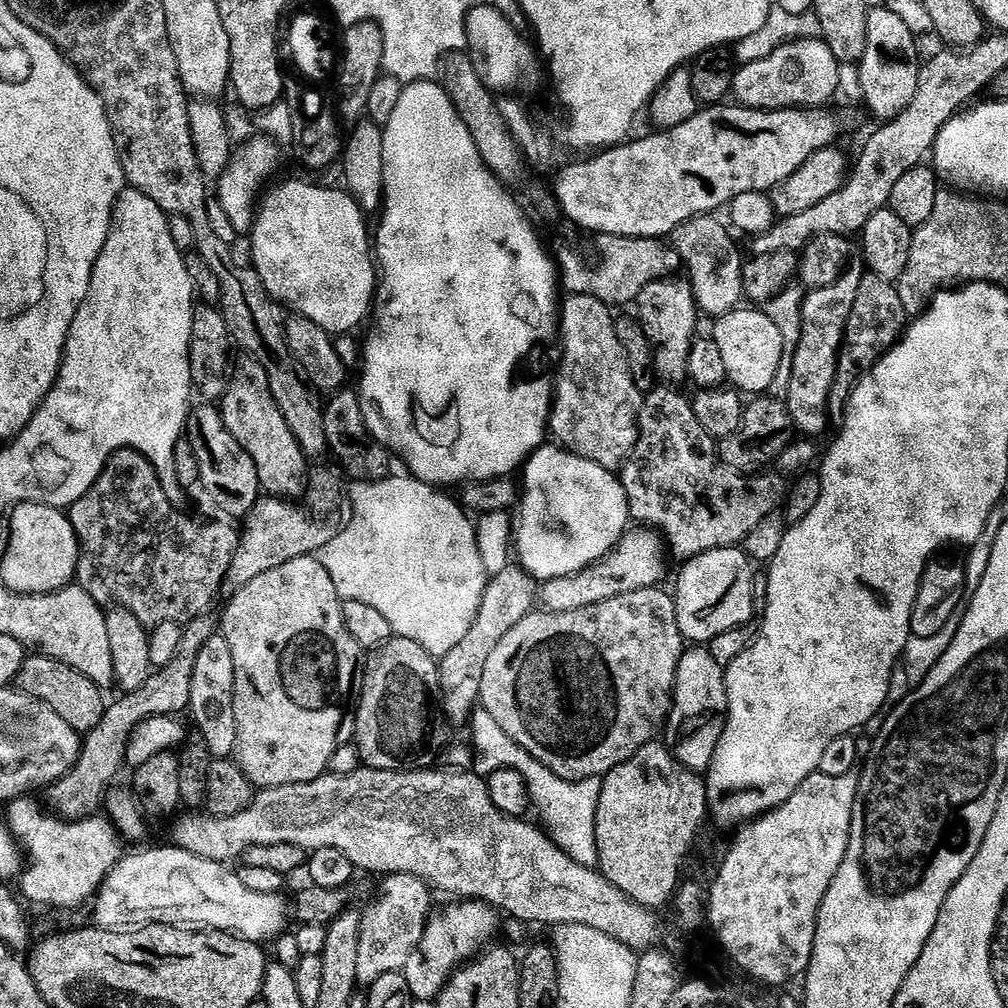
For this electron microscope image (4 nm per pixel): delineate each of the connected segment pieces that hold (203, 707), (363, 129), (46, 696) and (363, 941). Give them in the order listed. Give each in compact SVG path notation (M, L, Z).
M214 634L198 650L194 658L194 670L190 678L190 702L187 711L192 712L196 719L196 728L205 744L211 746L210 752L216 758L228 758L236 751L236 723L234 722L234 662L230 658L230 646L226 642L223 634Z
M381 76L376 80L374 87L370 90L370 98L367 99L367 117L378 123L368 124L369 122L361 122L351 129L352 133L346 136L346 143L342 148L342 165L344 164L344 180L348 195L354 198L354 202L366 214L376 214L381 211L384 203L384 163L382 162L382 142L384 141L384 133L381 126L388 124L390 116L394 112L394 108L398 104L399 98L403 92L402 84L394 78Z
M29 655L21 666L20 673L16 675L15 683L19 691L50 706L50 710L54 710L54 714L58 714L58 718L62 718L62 722L66 722L78 734L86 734L91 728L98 726L106 707L105 693L97 684L90 682L86 674L49 656Z
M389 873L383 880L374 900L360 919L356 981L359 985L370 986L384 974L401 971L411 952L417 949L425 932L425 926L432 916L432 894L427 881L418 879L416 875Z

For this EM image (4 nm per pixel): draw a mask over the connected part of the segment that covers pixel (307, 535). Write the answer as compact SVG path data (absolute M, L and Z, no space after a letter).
M311 465L304 495L308 513L276 497L264 496L257 500L244 518L244 528L240 532L240 542L230 564L227 581L233 584L253 581L258 575L293 561L294 558L319 553L327 542L337 536L344 520L341 510L342 480L344 478L337 465Z

